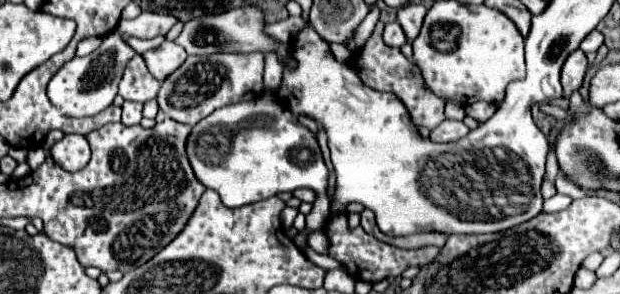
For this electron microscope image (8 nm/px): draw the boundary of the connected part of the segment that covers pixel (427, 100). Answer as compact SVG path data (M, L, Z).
M379 21L375 25L375 31L373 35L367 39L367 43L361 47L361 51L355 55L353 61L349 61L359 77L363 79L363 83L375 91L391 91L395 93L401 103L407 107L413 123L417 127L427 127L427 129L435 129L443 119L443 107L445 107L445 101L435 97L433 93L429 93L423 85L423 77L419 73L419 69L407 59L403 57L403 53L399 49L393 49L393 47L387 47L381 39L381 33L383 33L383 21Z

